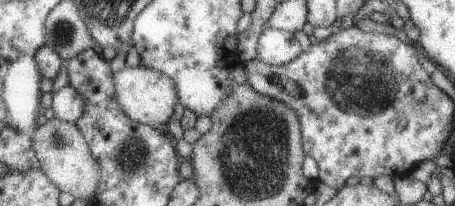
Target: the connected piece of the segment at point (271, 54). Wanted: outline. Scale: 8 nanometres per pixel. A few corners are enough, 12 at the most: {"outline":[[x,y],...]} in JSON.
{"outline":[[268,27],[256,59],[281,65],[302,52],[291,32]]}

